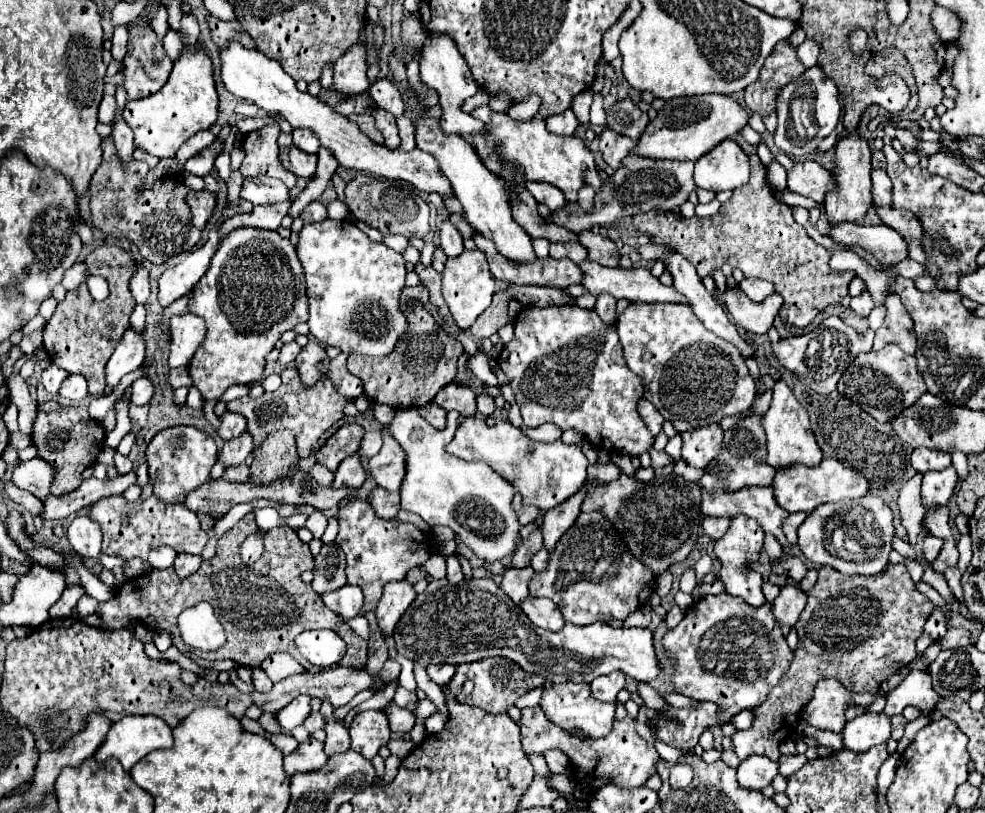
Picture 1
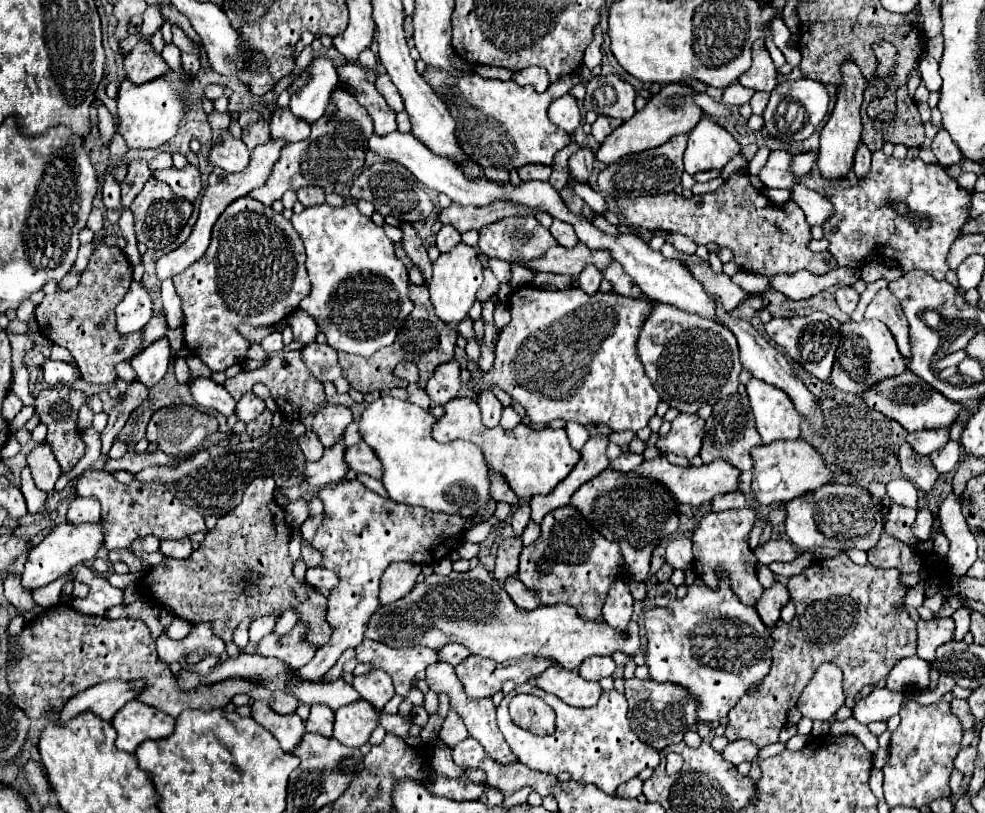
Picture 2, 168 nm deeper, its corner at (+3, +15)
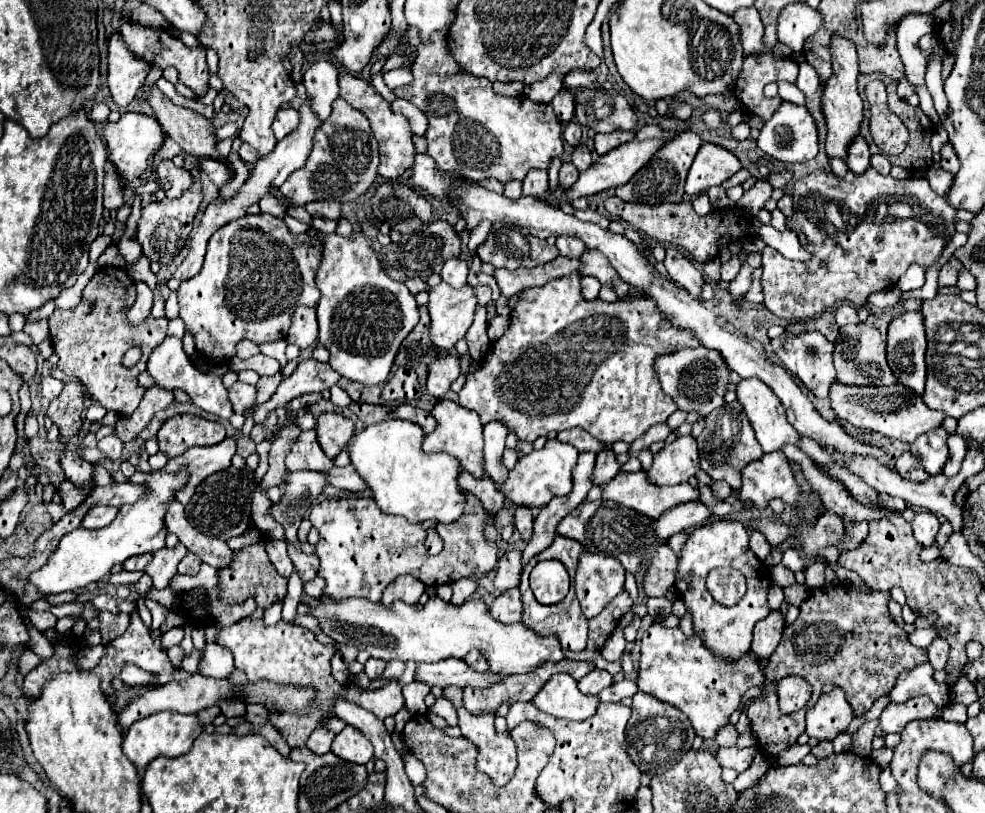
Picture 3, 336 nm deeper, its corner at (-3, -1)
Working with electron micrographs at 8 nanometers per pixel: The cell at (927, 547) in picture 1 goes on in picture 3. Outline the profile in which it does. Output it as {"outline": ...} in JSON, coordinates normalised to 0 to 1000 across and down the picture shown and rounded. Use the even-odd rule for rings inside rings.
{"outline":[[[932,630],[930,637],[926,640],[928,662],[938,674],[942,674],[942,672],[948,669],[948,659],[950,659],[952,649],[954,649],[954,642],[952,642],[950,632],[946,632],[946,630]]]}

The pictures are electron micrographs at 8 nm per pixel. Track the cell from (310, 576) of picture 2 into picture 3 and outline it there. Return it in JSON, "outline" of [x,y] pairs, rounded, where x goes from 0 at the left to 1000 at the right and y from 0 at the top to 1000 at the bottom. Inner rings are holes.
{"outline":[[[321,708],[319,713],[315,713],[315,716],[311,716],[311,718],[309,718],[309,726],[311,726],[311,731],[315,731],[315,733],[323,736],[323,733],[327,733],[327,726],[329,726],[329,713]]]}

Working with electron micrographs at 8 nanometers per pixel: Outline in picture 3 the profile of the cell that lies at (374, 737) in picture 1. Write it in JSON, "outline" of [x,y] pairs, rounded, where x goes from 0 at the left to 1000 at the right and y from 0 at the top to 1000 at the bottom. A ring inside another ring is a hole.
{"outline":[[[351,893],[337,913],[337,925],[353,937],[359,940],[372,940],[374,935],[380,932],[380,920],[376,915],[376,910],[363,900],[363,895],[359,893]]]}

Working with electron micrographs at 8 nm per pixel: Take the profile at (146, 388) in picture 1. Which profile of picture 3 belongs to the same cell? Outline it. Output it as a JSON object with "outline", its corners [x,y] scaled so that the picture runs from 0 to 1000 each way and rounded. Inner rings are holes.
{"outline":[[[169,416],[154,435],[152,435],[152,443],[150,443],[150,453],[148,458],[156,465],[156,472],[166,477],[166,480],[179,480],[179,477],[185,477],[187,482],[191,482],[195,487],[195,494],[205,502],[207,507],[211,509],[217,509],[225,517],[231,517],[238,504],[236,504],[236,497],[231,492],[231,482],[229,477],[225,475],[225,462],[231,458],[231,450],[229,448],[221,448],[213,460],[207,460],[203,458],[201,453],[197,453],[197,448],[191,443],[191,438],[187,435],[185,431],[185,418],[181,416]]]}

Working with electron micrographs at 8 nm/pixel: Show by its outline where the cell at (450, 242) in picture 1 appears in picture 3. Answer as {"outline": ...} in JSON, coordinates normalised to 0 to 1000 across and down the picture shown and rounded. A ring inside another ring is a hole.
{"outline":[[[463,315],[463,317],[455,317],[449,327],[449,344],[455,347],[459,354],[469,354],[469,349],[473,349],[473,339],[475,339],[475,325],[471,317]]]}

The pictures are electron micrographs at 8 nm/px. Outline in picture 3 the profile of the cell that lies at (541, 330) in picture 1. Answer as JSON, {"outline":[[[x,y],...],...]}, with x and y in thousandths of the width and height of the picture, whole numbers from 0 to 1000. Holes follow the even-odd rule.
{"outline":[[[583,335],[583,339],[573,339],[550,354],[530,359],[530,369],[520,381],[518,403],[499,423],[487,455],[475,462],[465,490],[471,502],[485,507],[489,522],[510,517],[526,539],[536,544],[556,536],[558,531],[591,526],[613,546],[625,541],[642,546],[654,536],[660,524],[676,519],[678,512],[686,507],[680,487],[672,485],[668,477],[662,445],[666,438],[694,426],[707,428],[711,418],[701,406],[684,403],[664,379],[662,369],[650,364],[640,371],[595,371],[589,359],[587,337]]]}

